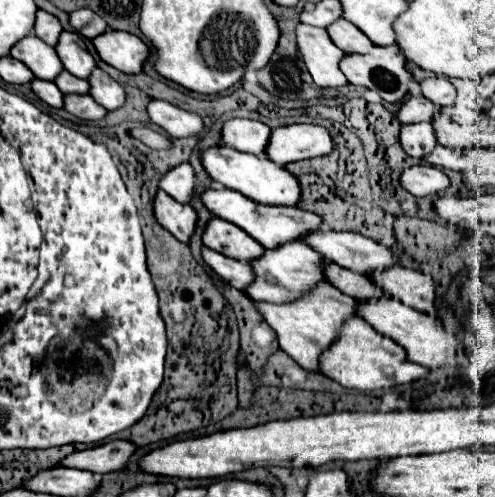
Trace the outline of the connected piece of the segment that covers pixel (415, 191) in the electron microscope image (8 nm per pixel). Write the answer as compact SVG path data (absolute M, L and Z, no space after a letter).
M417 164L401 172L399 184L413 196L421 198L421 196L429 196L445 190L449 186L449 178L439 168Z

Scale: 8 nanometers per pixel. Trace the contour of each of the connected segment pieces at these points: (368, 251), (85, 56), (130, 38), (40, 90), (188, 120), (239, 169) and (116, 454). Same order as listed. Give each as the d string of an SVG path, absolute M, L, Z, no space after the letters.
M317 230L305 234L301 240L319 252L327 262L335 262L357 274L371 272L371 268L387 268L387 264L397 264L389 248L355 232Z
M61 32L55 52L63 68L77 78L87 78L91 74L91 68L95 68L95 60L85 50L83 38L77 32Z
M109 30L91 42L103 62L125 74L141 72L143 62L149 58L149 46L129 32Z
M33 80L31 82L31 90L49 106L53 108L63 108L63 94L59 92L59 88L55 86L55 82L47 82L47 80Z
M151 100L147 104L149 120L161 128L165 128L173 138L197 136L203 132L203 120L195 112L181 110L163 100Z
M223 144L203 150L199 154L199 158L201 158L205 172L211 176L211 180L215 180L227 188L235 188L235 190L243 192L243 196L247 196L259 204L297 206L297 202L299 202L301 188L299 188L299 182L295 180L295 176L287 174L287 170L279 164L271 164L271 160L267 160L267 158L257 158L257 156L251 156L245 152L235 152L233 148L227 148Z
M113 440L113 442L105 442L105 444L99 444L81 452L73 452L65 456L59 462L59 466L87 470L93 474L107 474L107 472L121 470L133 452L135 452L133 442Z

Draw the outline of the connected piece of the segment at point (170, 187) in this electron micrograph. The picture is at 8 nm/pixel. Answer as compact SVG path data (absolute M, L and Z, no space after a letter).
M183 162L175 168L171 168L161 180L159 180L159 188L165 190L171 198L175 198L177 202L187 202L191 198L191 192L195 188L195 172L191 168L189 162Z

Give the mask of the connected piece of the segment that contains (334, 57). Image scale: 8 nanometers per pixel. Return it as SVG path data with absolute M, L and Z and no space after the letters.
M297 24L295 40L307 72L319 88L337 88L347 84L345 76L339 72L339 60L345 54L343 50L335 48L335 44L331 44L325 28Z

